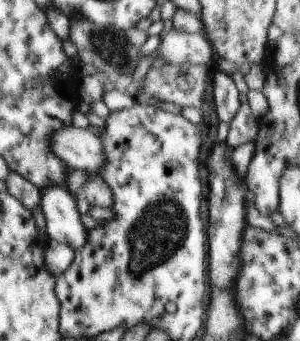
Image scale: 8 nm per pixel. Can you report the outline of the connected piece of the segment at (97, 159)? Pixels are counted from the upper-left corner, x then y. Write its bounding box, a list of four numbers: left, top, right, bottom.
[51,126,107,173]

